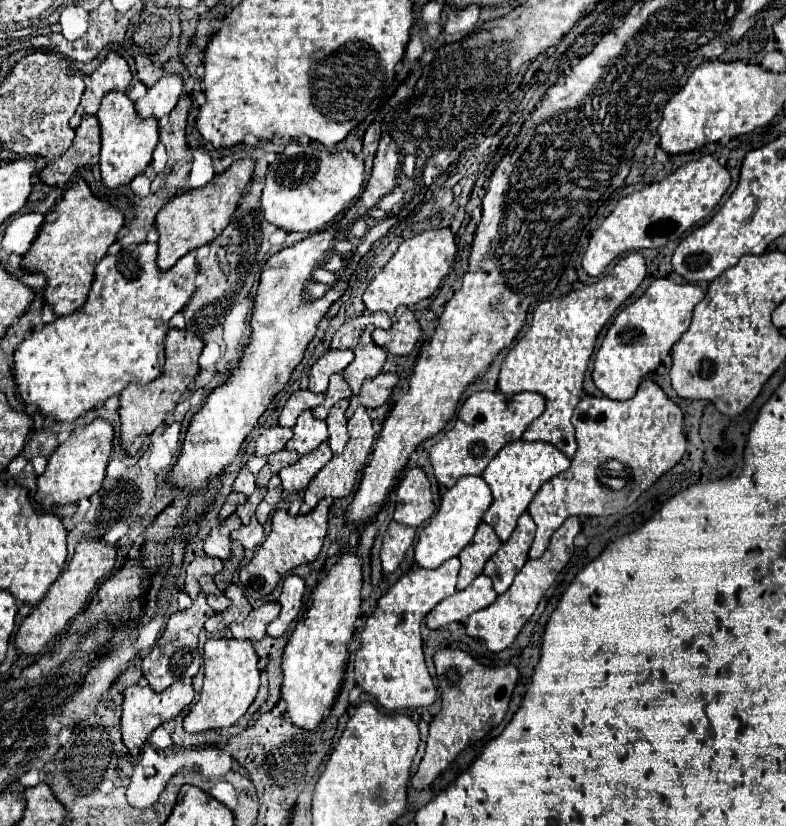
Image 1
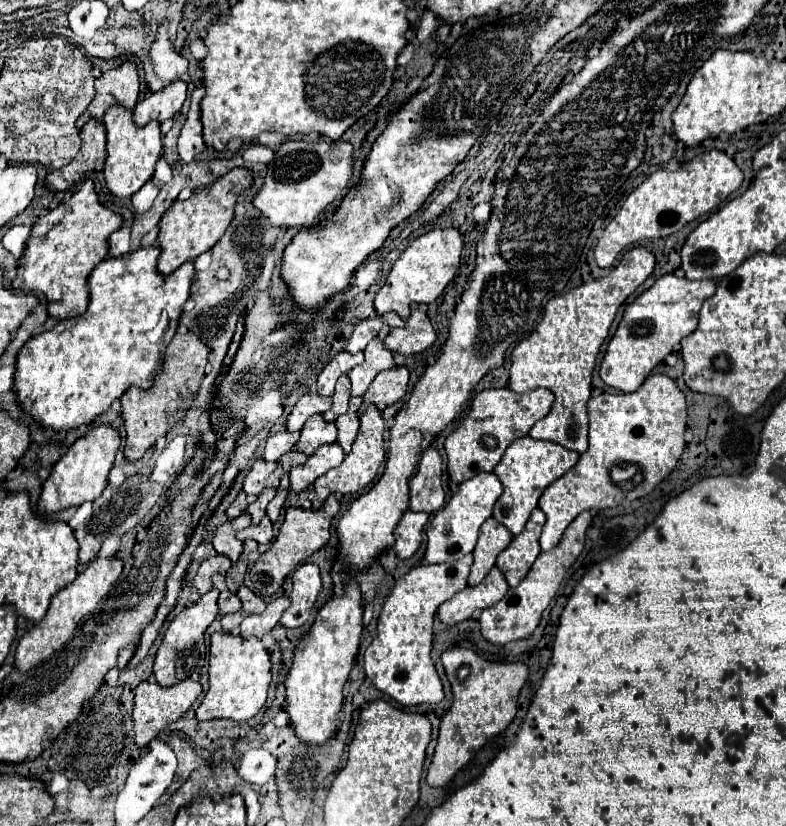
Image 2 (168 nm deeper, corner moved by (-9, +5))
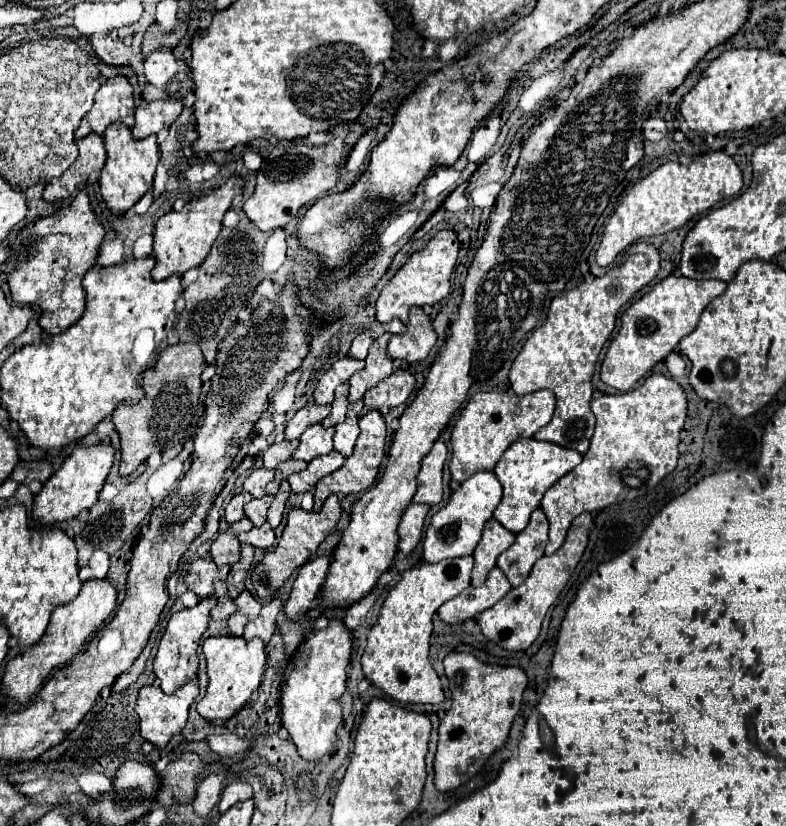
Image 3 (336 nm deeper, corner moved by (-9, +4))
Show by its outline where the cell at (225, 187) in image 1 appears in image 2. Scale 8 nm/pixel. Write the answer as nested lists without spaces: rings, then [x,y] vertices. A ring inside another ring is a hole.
[[[236,167],[236,169],[232,169],[230,173],[226,173],[224,177],[216,179],[212,187],[196,189],[196,191],[192,193],[192,197],[186,199],[186,201],[174,201],[174,203],[168,207],[168,211],[162,215],[162,219],[160,219],[158,247],[160,247],[162,253],[160,253],[160,257],[158,257],[158,271],[160,271],[162,275],[168,275],[168,273],[176,271],[182,263],[194,261],[200,253],[210,251],[210,249],[214,247],[214,243],[224,235],[226,227],[228,227],[230,221],[232,221],[232,217],[234,217],[234,205],[236,205],[238,195],[240,195],[244,189],[248,189],[250,185],[252,185],[252,171]]]

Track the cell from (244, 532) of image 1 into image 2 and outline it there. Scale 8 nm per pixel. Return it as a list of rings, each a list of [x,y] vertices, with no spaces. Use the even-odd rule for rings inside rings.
[[[264,517],[258,525],[250,525],[242,531],[238,531],[236,535],[240,541],[246,541],[246,539],[254,539],[256,543],[270,543],[272,537],[274,537],[274,529],[272,529],[272,521],[268,517]]]

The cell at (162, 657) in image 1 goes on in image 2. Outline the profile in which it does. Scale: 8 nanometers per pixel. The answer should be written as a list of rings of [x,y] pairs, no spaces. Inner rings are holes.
[[[212,589],[206,595],[202,595],[200,601],[194,607],[188,607],[174,617],[174,621],[170,623],[170,627],[168,627],[164,639],[162,639],[162,645],[160,645],[158,653],[156,653],[156,661],[154,661],[154,677],[160,685],[172,687],[172,685],[176,685],[176,683],[180,683],[188,677],[196,679],[200,675],[200,669],[202,669],[204,659],[206,659],[204,633],[206,633],[208,625],[218,615],[216,601],[218,601],[218,591]]]

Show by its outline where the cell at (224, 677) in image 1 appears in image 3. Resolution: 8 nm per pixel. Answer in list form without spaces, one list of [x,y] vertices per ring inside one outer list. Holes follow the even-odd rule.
[[[214,636],[214,638],[206,638],[202,644],[202,652],[206,656],[208,662],[208,690],[206,696],[198,702],[198,714],[206,720],[228,720],[230,716],[234,716],[244,704],[248,704],[252,700],[252,696],[258,692],[260,684],[262,684],[262,676],[266,670],[266,650],[264,650],[264,642],[262,640],[250,640],[246,642],[244,638],[236,638],[236,636]]]

